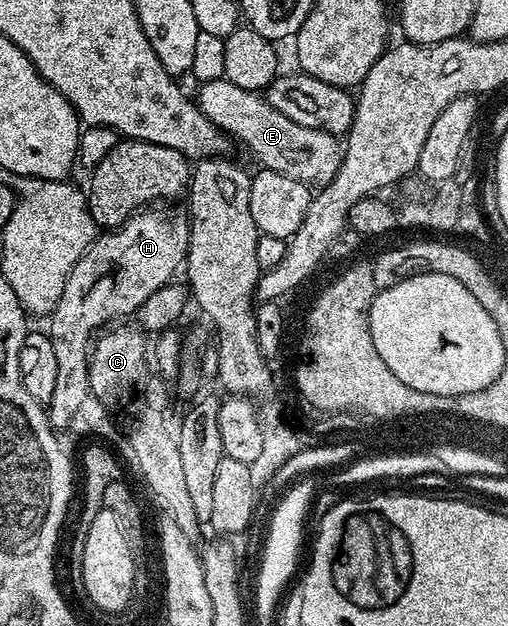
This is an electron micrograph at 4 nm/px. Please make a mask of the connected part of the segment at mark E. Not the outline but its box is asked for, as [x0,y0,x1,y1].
[196,77,343,186]

